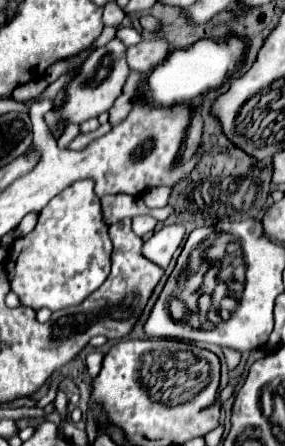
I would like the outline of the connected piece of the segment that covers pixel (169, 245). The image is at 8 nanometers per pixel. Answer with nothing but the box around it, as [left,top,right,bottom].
[144,224,184,268]

